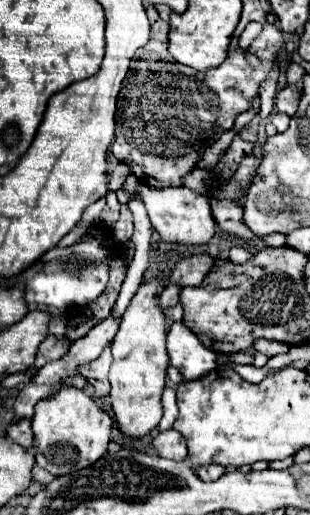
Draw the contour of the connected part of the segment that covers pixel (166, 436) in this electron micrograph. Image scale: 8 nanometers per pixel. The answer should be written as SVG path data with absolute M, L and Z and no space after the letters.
M164 430L164 432L158 432L158 436L152 440L152 446L156 448L156 452L158 452L162 458L184 460L184 458L188 456L186 440L184 440L182 434L176 432L176 430Z

